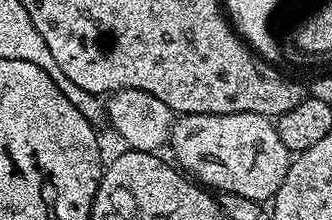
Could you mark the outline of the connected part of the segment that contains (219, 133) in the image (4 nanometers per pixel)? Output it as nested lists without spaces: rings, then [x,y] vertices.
[[[255,113],[180,116],[169,134],[168,146],[173,147],[176,166],[198,184],[263,204],[268,204],[279,185],[283,185],[291,162],[291,153],[279,138],[276,122],[268,115]]]

